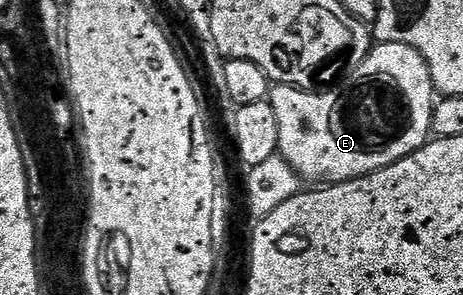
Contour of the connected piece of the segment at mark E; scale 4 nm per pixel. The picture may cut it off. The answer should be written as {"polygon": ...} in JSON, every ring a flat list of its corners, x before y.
{"polygon":[[379,43,372,48,371,54,359,62,359,71,357,76,352,80,349,87,342,91,334,93,310,93,304,89,294,89,291,85,275,85,270,90,269,100,273,111,277,115,277,129,279,131,279,153,288,163,294,167,300,175,300,178,307,177,311,183,326,183,327,185,340,185,343,181,352,181,358,177,364,177,370,173,376,173,379,169,389,167,401,159,405,159,411,153,415,153,421,146,426,145,432,136,431,120,435,114,437,104,437,90,433,79,429,63,423,58,422,54,417,52,413,47,405,43]]}

